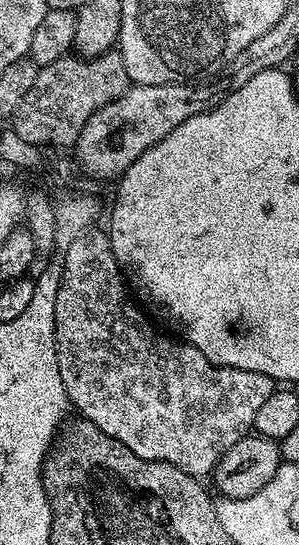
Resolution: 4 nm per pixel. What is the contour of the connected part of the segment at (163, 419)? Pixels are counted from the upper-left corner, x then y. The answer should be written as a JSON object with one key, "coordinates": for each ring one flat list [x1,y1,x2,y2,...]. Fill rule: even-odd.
{"coordinates":[[96,230,82,232,62,251,64,272,54,309,54,325,58,373,62,373,68,402,80,410,79,418,89,419,102,433,122,441,130,453,138,453,143,459,166,461,182,469,182,473,211,476,222,453,249,434,255,414,274,390,274,380,250,369,219,367,194,349,194,345,156,331,157,324,137,306,126,286,107,230]]}

